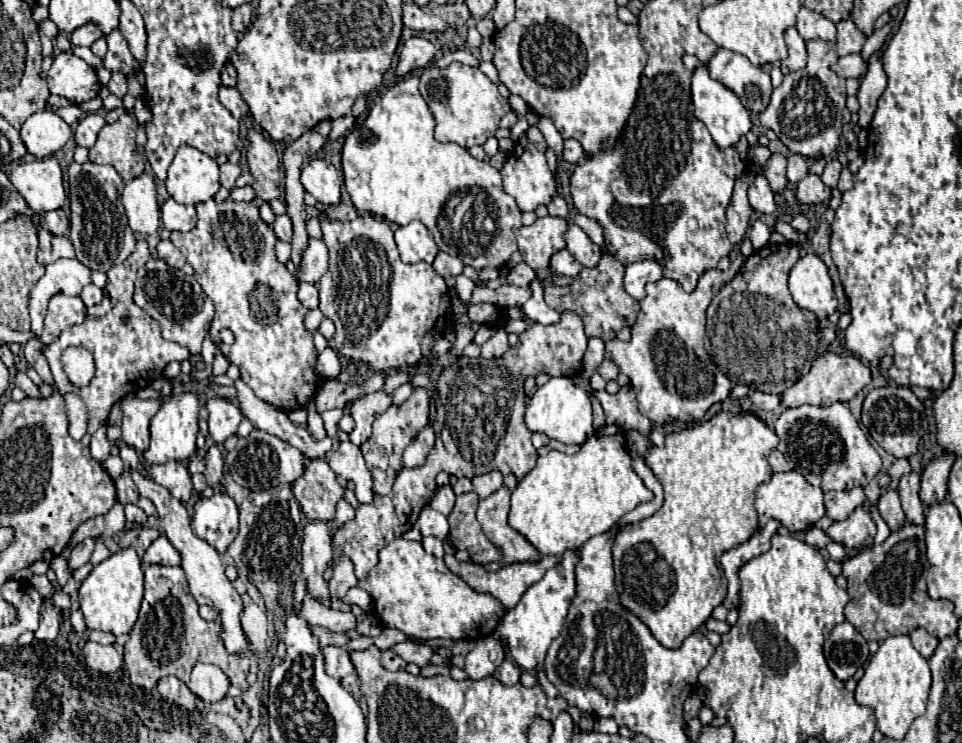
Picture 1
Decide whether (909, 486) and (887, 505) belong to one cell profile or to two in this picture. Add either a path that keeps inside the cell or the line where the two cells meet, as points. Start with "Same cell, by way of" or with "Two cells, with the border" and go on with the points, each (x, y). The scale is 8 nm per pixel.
Two cells, with the border (897, 490), (901, 501), (902, 509), (905, 513), (905, 523)

